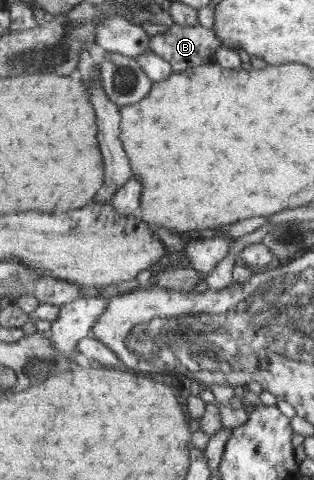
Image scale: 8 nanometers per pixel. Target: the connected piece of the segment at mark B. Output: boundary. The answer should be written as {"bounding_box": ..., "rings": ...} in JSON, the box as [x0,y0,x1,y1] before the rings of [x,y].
{"bounding_box":[151,23,219,73],"rings":[[[175,23],[169,26],[165,33],[154,35],[151,38],[151,51],[170,62],[175,73],[213,64],[219,46],[215,32],[202,25],[184,26]]]}

